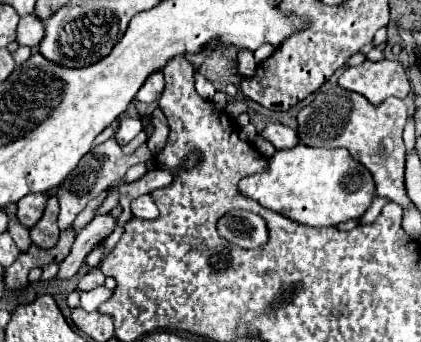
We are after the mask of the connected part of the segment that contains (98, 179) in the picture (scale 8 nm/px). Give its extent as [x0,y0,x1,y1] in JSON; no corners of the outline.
[57,136,151,230]

